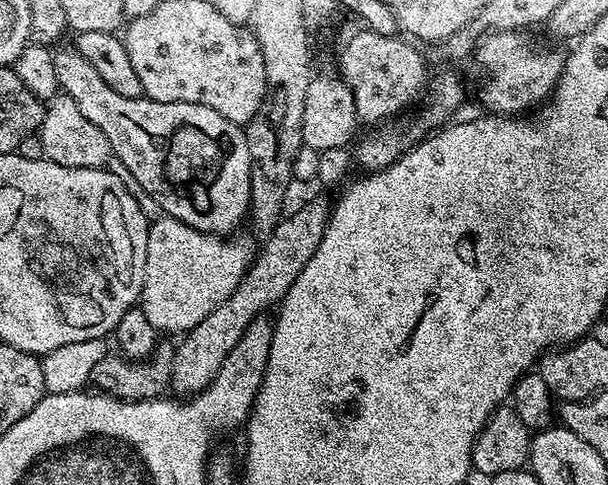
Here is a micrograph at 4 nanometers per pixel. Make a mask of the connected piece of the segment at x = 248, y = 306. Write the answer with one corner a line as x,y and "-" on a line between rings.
320,197
317,201
312,201
309,205
304,205
301,209
294,210
292,214
289,212
280,218
279,223
274,227
273,233
262,243
261,251
259,248
259,251
249,264
247,272
244,273
243,279
240,280
239,287
222,303
221,307
215,308
210,315
202,319
201,323
198,323
197,327
186,333
179,340
181,341
180,345
175,346
174,363
171,364
171,383
169,385
171,392
175,392
173,393
175,396
195,396
204,390
217,377
222,363
229,357
230,351
237,346
249,323
255,317
269,312
270,307
275,308
283,300
283,297
293,285
294,279
301,274
306,267
306,263
310,263
314,251
318,251
318,247
322,243
322,235
328,226
329,216
330,201

